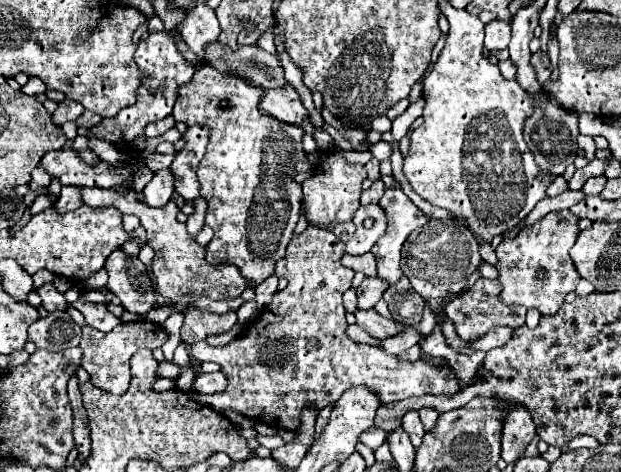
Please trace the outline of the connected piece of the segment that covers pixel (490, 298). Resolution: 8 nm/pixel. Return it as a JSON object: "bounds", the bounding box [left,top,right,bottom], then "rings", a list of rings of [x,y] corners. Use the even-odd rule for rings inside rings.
{"bounds":[446,277,526,339],"rings":[[[480,277],[472,287],[470,291],[466,291],[464,295],[452,299],[448,305],[446,305],[446,315],[454,321],[454,327],[456,327],[456,333],[462,337],[462,339],[480,339],[486,331],[490,331],[492,327],[496,325],[510,325],[510,327],[522,327],[524,321],[526,321],[526,307],[508,307],[508,305],[502,305],[498,295],[502,291],[502,285],[494,279],[484,279]]]}

